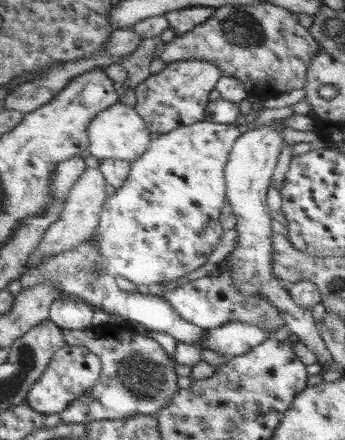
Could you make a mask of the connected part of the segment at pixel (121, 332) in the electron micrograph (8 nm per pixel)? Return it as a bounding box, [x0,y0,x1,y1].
[61,322,178,423]

